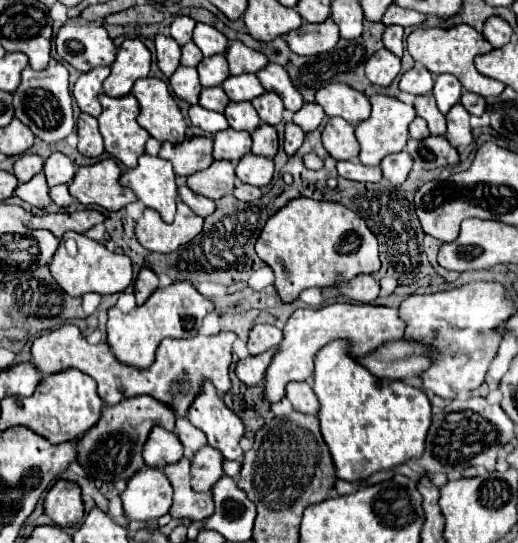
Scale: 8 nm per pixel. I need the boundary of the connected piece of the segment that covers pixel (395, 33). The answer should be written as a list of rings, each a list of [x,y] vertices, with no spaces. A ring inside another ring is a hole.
[[[387,26],[383,32],[383,46],[391,50],[395,56],[403,54],[403,28],[401,26]]]

